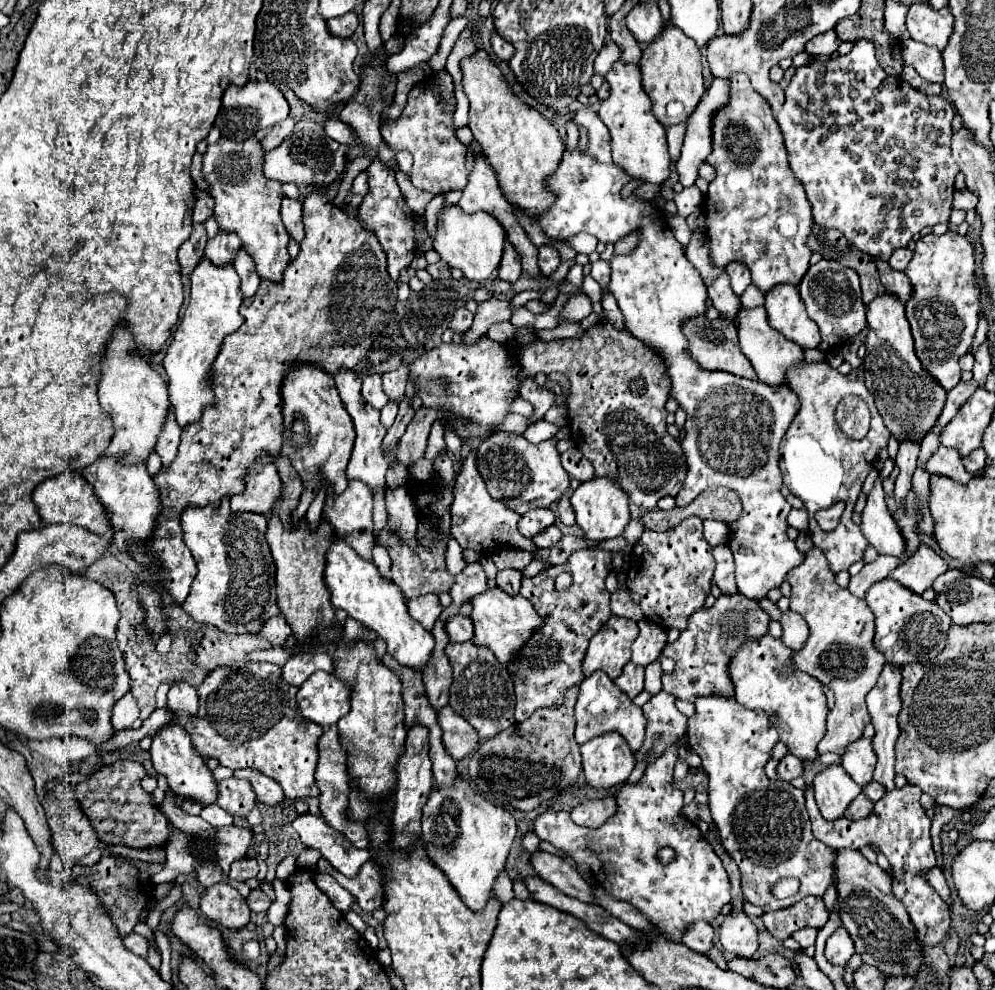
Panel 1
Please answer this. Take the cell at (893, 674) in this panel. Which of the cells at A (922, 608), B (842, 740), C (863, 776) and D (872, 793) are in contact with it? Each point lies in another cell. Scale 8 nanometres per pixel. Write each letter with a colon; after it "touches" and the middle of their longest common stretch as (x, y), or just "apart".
A: touches (894, 664)
B: touches (870, 690)
C: touches (875, 756)
D: touches (880, 784)

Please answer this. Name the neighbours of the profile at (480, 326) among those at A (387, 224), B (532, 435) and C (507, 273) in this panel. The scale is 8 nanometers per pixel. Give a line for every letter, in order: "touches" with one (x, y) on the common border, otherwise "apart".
A: apart
B: apart
C: apart

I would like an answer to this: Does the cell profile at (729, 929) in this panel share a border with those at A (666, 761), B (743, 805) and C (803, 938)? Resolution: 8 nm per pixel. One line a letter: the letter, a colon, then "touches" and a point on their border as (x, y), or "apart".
A: touches (723, 866)
B: touches (732, 859)
C: apart

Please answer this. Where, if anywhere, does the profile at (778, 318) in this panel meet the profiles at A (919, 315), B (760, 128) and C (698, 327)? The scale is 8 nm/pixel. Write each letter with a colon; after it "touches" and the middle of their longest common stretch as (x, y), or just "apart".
A: apart
B: touches (781, 284)
C: apart

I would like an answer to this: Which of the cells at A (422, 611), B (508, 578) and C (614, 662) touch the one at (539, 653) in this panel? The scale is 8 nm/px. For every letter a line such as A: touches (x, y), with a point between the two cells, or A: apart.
A: apart
B: touches (520, 586)
C: touches (588, 644)

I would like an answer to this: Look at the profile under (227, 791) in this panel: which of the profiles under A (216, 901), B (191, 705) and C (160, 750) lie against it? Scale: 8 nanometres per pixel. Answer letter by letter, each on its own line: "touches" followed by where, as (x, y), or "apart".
A: apart
B: apart
C: touches (218, 792)

